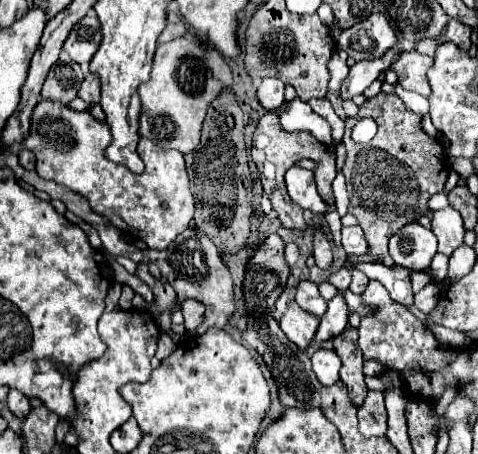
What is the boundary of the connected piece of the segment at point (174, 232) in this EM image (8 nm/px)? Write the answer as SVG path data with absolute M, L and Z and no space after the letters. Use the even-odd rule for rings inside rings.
M41 100L33 110L31 132L23 146L37 154L35 170L39 178L53 180L85 196L91 208L123 234L147 242L149 248L165 250L189 228L195 210L183 156L175 150L161 150L155 142L141 138L139 156L145 162L145 172L131 174L125 166L103 158L107 142L111 142L107 126L97 122L89 112L73 112L67 106L59 106L59 102ZM163 204L167 208L161 208Z

